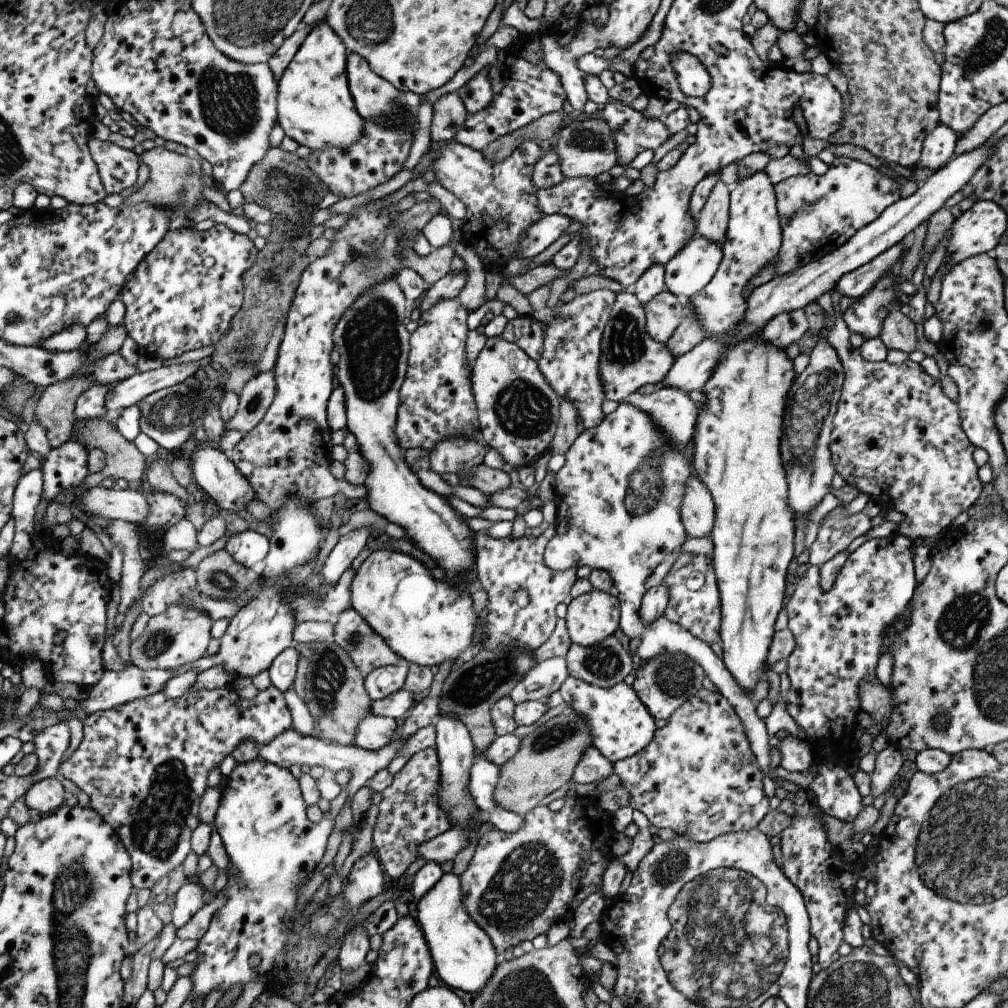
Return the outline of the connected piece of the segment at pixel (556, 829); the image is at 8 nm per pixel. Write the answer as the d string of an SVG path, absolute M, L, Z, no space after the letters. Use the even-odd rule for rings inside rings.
M595 797L564 798L564 806L554 812L549 807L537 805L525 814L525 825L515 833L495 829L484 833L479 838L476 851L469 866L458 869L461 880L463 903L468 914L490 937L498 958L503 959L508 948L514 948L521 942L532 940L538 934L547 934L552 925L564 920L572 920L575 910L591 894L598 893L605 900L605 908L610 904L609 898L601 889L605 868L613 857L609 851L612 835L612 812L598 804Z

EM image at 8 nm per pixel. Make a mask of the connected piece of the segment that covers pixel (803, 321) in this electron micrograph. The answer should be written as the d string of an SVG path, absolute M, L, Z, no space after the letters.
M804 309L781 312L772 317L761 330L761 339L778 349L786 349L793 342L798 342L806 331L809 330L809 322Z

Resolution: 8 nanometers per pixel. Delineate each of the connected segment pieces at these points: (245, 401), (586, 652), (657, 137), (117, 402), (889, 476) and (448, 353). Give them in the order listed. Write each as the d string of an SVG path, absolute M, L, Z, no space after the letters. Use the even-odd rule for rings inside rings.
M273 370L252 377L239 394L236 414L223 425L226 431L238 431L243 435L254 428L276 396L276 379Z
M615 635L589 647L571 643L565 659L570 677L604 688L610 688L622 682L637 665L637 660L630 655L630 650L626 648L625 640L619 640Z
M620 101L606 104L601 119L609 124L613 132L617 164L620 166L630 164L647 148L656 150L671 136L662 118L649 118Z
M198 363L163 366L153 371L136 373L108 389L105 405L108 419L113 422L126 407L137 405L144 397L178 382L185 382L197 371Z
M838 313L834 329L829 330L827 333L827 341L837 350L838 356L843 364L845 379L837 411L833 420L833 429L829 444L831 461L833 462L835 472L842 476L846 484L854 486L854 488L859 490L860 493L868 494L868 496L873 500L878 497L882 498L882 502L884 502L886 506L890 506L890 508L894 508L894 510L904 515L905 519L900 523L898 528L900 533L907 536L915 543L925 542L934 536L938 536L938 534L946 528L951 527L954 518L956 518L960 512L968 510L968 508L976 502L978 496L980 496L983 484L979 477L979 466L975 463L973 457L975 446L970 442L970 439L966 436L966 433L962 428L958 403L948 398L948 395L944 394L938 378L933 379L930 375L924 372L922 367L920 367L920 363L911 360L900 365L893 365L887 361L872 362L864 360L858 348L850 346L850 334L851 332L848 330L842 315Z
M458 297L451 299L442 299L438 301L436 305L431 306L428 310L425 310L420 315L420 318L417 320L418 328L411 333L409 338L409 357L408 357L408 366L407 373L405 374L405 379L403 385L401 386L399 392L399 405L397 408L397 419L396 419L396 428L395 433L397 436L397 442L403 450L411 449L412 447L420 447L421 449L426 449L428 452L432 450L432 447L438 441L443 441L446 437L455 437L460 435L461 437L471 437L478 436L479 432L479 420L477 413L477 406L475 405L474 395L472 394L471 389L471 366L467 362L465 355L465 342L468 336L468 323L466 323L468 316L470 316L470 311L459 301Z

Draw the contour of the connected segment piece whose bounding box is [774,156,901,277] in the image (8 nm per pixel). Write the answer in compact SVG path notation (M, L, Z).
M836 156L823 175L812 171L794 175L775 184L774 188L782 227L775 277L794 272L839 249L861 228L874 222L886 207L901 199L896 179L845 156Z

